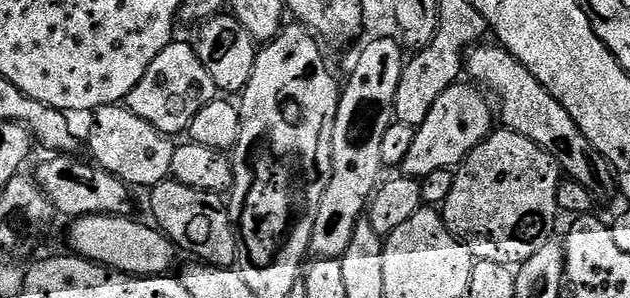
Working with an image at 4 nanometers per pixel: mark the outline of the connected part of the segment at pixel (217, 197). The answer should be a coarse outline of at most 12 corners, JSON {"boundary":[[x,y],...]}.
{"boundary":[[168,178],[150,219],[180,253],[236,267],[239,238],[220,193]]}

